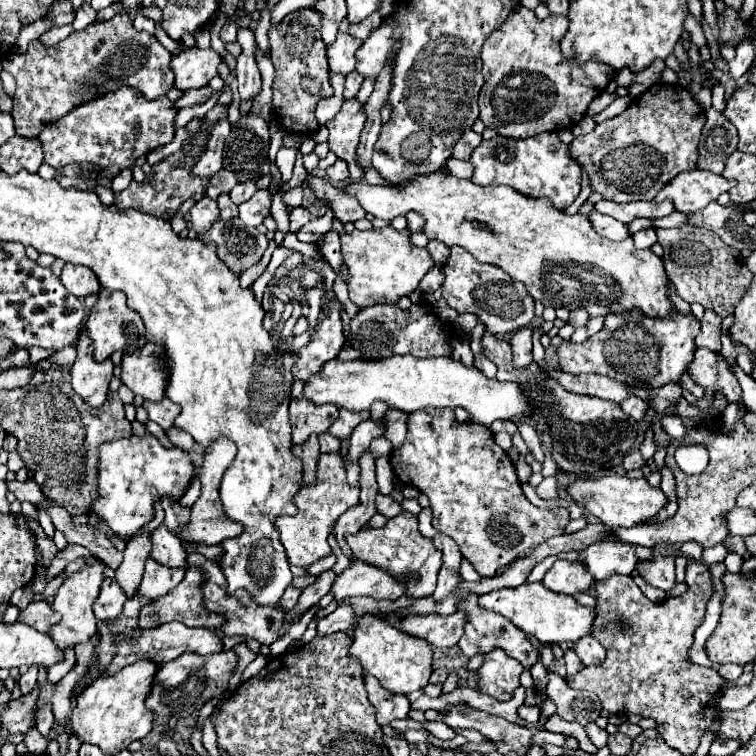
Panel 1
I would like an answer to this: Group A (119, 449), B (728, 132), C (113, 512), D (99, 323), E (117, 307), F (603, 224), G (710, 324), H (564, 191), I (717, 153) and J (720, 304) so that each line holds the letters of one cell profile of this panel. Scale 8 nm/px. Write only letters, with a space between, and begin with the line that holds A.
A C
B I
D E
F
G
H
J

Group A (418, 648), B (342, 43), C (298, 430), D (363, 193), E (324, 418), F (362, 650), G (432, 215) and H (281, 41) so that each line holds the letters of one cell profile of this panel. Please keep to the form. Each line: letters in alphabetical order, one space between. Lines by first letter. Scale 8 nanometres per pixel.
A F
B
C E
D G
H

